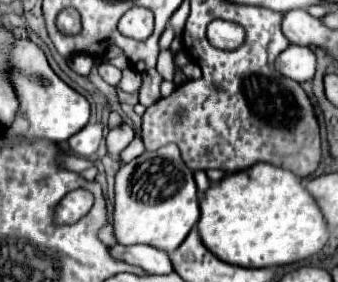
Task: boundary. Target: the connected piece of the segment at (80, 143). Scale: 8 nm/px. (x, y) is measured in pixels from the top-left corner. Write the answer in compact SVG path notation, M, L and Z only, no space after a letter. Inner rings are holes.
M88 124L84 132L70 138L70 150L78 156L90 156L98 150L102 142L102 124Z

